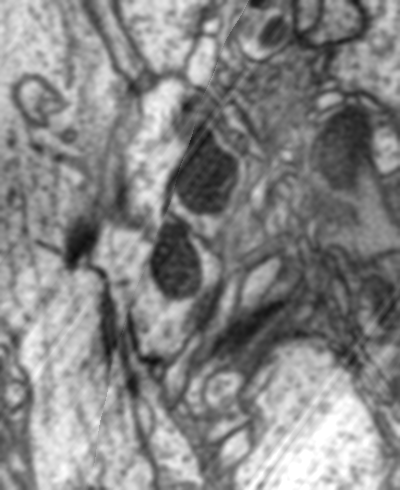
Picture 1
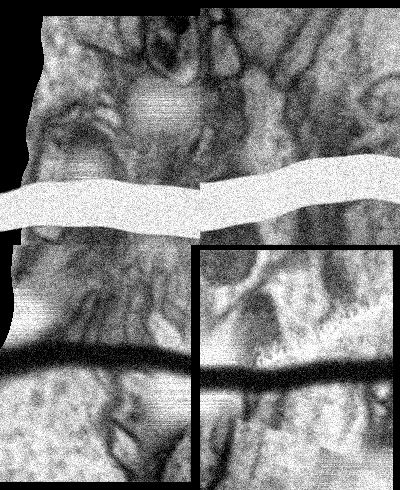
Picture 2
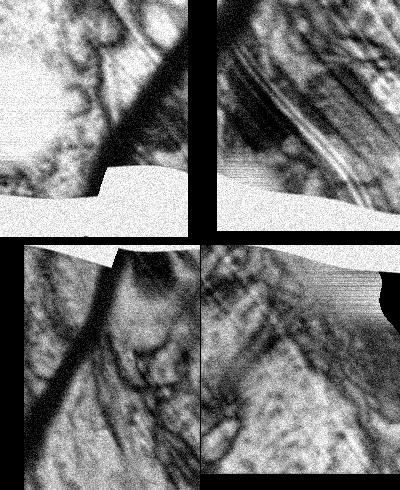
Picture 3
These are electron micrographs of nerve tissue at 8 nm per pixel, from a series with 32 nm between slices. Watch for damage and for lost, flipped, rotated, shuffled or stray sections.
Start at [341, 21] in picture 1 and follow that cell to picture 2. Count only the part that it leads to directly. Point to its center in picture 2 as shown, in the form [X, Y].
[96, 25]

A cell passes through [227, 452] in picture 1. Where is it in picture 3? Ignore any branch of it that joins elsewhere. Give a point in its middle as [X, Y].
[212, 447]

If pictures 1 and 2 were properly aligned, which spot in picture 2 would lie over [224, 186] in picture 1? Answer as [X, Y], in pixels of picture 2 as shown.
[207, 254]

